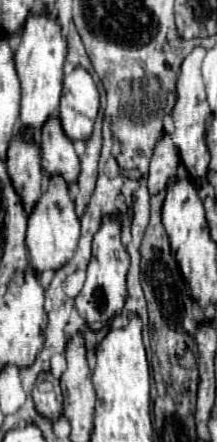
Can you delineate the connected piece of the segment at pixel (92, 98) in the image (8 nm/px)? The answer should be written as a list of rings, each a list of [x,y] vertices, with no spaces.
[[[73,69],[63,81],[59,119],[65,135],[73,141],[87,141],[99,111],[99,91],[85,69]]]

